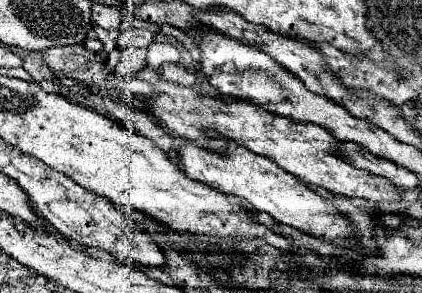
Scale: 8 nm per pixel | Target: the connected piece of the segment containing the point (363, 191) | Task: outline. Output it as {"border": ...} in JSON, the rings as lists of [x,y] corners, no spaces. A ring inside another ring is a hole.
{"border":[[[155,42],[149,46],[147,54],[147,68],[139,72],[139,76],[131,80],[121,80],[113,76],[107,66],[93,66],[93,52],[85,50],[85,46],[63,46],[57,50],[43,52],[45,64],[55,70],[55,72],[65,72],[65,76],[77,80],[83,84],[83,80],[93,80],[97,88],[101,88],[105,94],[109,94],[115,100],[121,100],[121,94],[133,94],[139,98],[145,98],[145,108],[161,120],[175,136],[179,138],[189,138],[195,142],[205,142],[205,132],[207,130],[217,130],[223,138],[237,142],[239,146],[249,148],[251,152],[265,154],[277,166],[283,170],[291,172],[293,176],[301,178],[307,184],[315,184],[319,188],[325,188],[327,192],[335,196],[347,196],[347,198],[365,198],[375,204],[379,202],[399,202],[401,192],[397,186],[393,186],[389,180],[375,176],[371,172],[359,170],[353,164],[349,164],[341,154],[339,154],[339,142],[321,126],[313,126],[309,122],[293,122],[293,118],[281,118],[277,114],[269,114],[267,110],[245,102],[245,100],[235,100],[235,102],[223,102],[219,98],[209,98],[201,96],[195,92],[195,88],[187,86],[177,86],[173,82],[165,82],[159,74],[157,68],[165,62],[177,62],[179,52],[171,44]]]}

